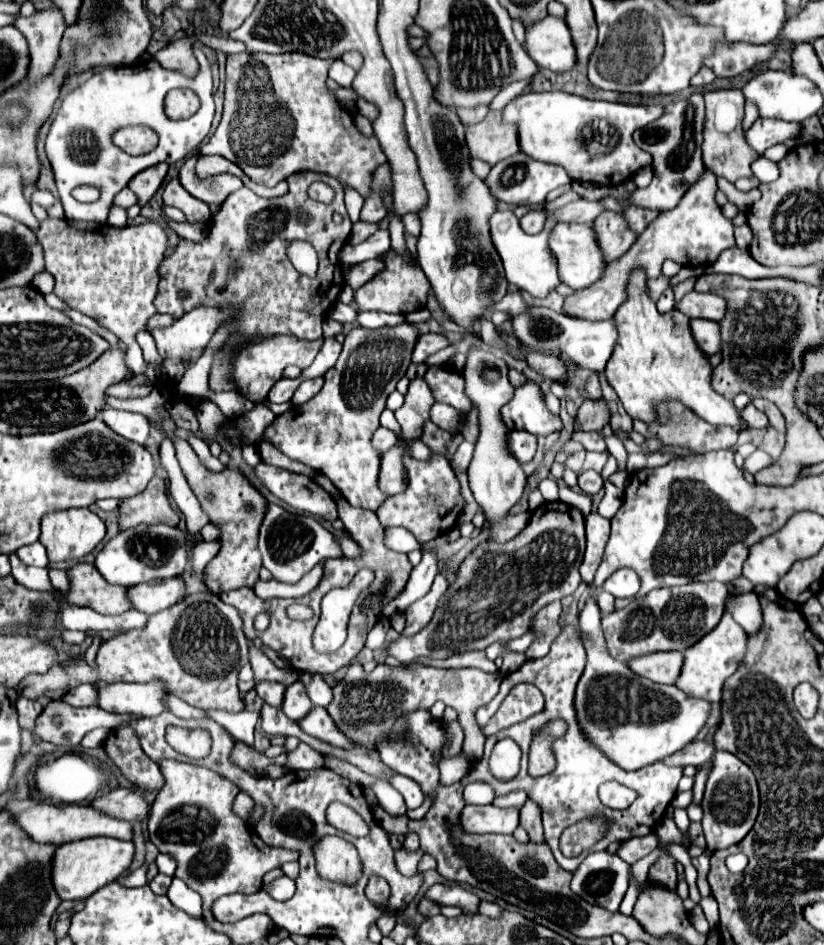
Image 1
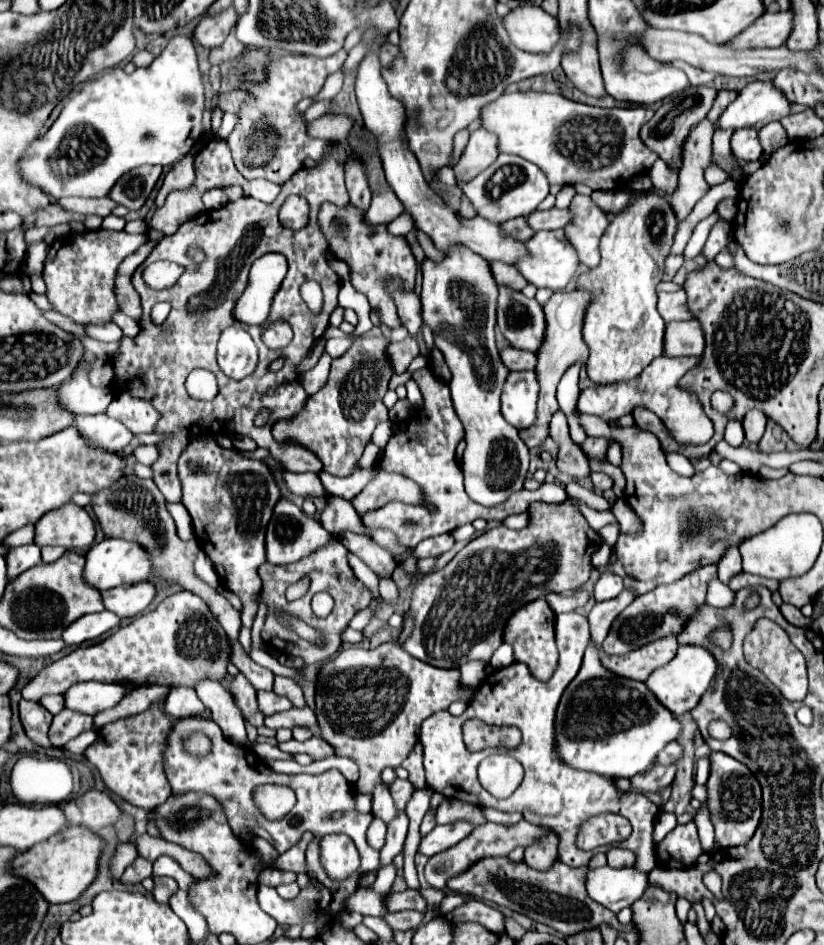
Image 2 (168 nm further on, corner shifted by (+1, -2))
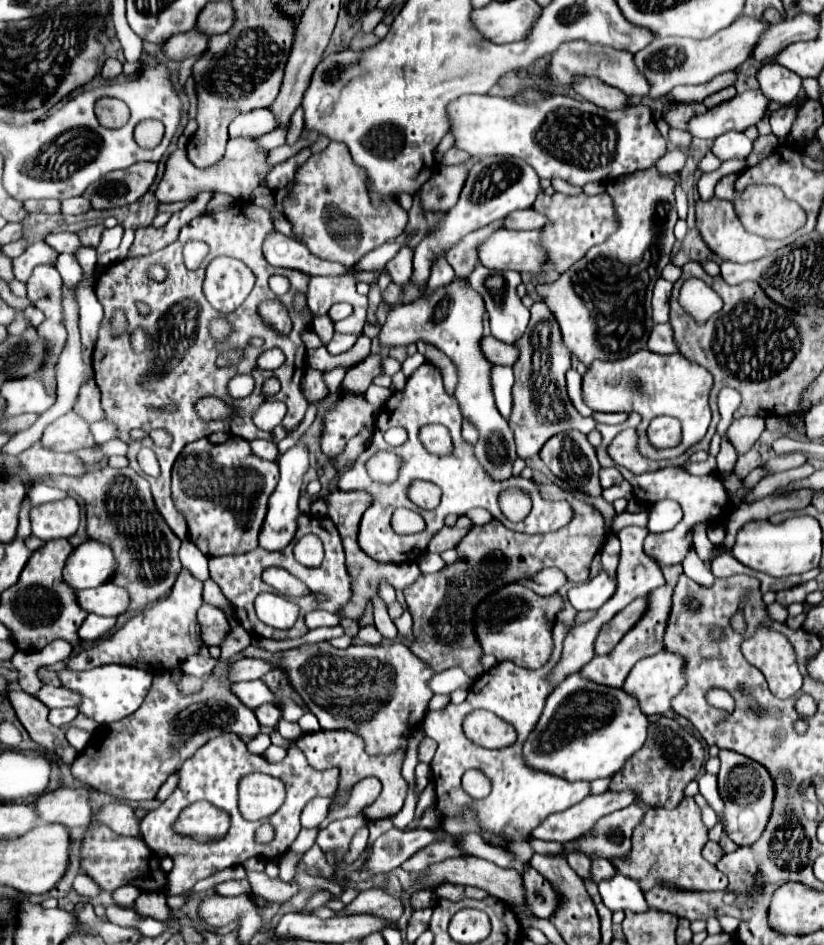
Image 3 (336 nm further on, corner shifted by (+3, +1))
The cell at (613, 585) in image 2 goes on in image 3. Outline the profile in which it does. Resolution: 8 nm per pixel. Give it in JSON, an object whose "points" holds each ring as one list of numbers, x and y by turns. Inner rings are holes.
{"points":[[602,571,590,581,574,585,568,591,568,601,576,611,586,611,586,609,600,609,602,603,610,599,610,595,614,595,614,581]]}

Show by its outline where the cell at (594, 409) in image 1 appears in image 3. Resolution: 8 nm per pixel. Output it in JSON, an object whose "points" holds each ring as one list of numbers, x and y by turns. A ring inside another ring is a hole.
{"points":[[648,349,636,351,616,361,594,361,590,363,582,381,584,401,592,411,606,411,606,413,636,411,642,415,642,427,648,427,648,423,658,415,670,415,682,423,684,443,666,451,658,451,648,443,644,443,644,451,640,453,648,459,654,459,654,455,656,459,672,459,702,441,710,425,710,405,708,405,710,389,712,389,712,375,702,365,688,361,680,353,658,355]]}

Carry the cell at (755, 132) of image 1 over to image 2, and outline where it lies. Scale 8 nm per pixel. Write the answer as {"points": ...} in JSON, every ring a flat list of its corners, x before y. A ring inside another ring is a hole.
{"points":[[750,128,736,130,734,136,732,136,732,152,744,162,758,160,762,156,758,130,750,130]]}

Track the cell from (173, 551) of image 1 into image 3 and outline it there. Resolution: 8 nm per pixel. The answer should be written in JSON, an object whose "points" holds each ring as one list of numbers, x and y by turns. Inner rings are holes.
{"points":[[86,541,78,545,66,559,62,577,72,589,98,587,114,575,116,559,110,547,98,541]]}

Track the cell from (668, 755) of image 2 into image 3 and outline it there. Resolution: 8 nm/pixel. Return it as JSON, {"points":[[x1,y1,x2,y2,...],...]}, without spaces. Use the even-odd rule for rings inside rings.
{"points":[[660,715,648,725,648,737,642,749,638,749,622,767,622,771,612,775,610,791,634,791,640,803,650,807,674,809,684,797,686,785,696,779,704,765,704,747,702,743,682,729,674,719]]}

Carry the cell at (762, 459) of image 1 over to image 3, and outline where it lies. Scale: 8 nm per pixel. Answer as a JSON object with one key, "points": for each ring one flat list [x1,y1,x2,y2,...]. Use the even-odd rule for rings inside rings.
{"points":[[708,457,708,459,702,461,702,463,690,463,686,471,692,473,692,475,712,475,712,473,718,471,718,467,716,467,716,457]]}

